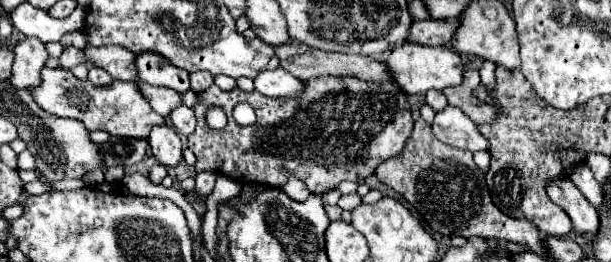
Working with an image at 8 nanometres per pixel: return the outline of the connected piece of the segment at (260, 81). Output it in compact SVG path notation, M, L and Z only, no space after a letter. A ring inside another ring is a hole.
M285 69L259 73L253 83L255 89L267 97L293 97L305 89L305 83L291 73L285 73Z

